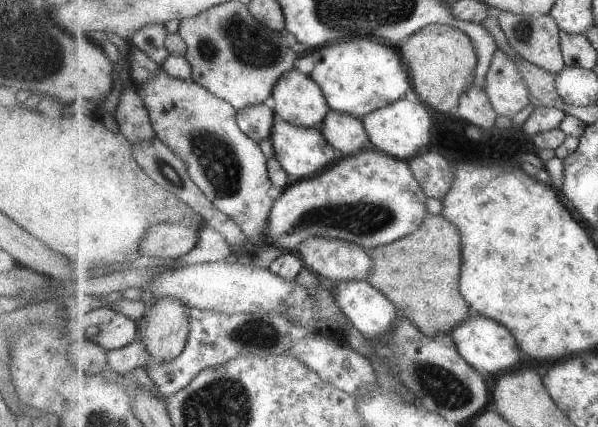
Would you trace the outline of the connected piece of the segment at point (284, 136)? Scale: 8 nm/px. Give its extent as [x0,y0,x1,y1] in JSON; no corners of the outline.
[271,120,340,184]

